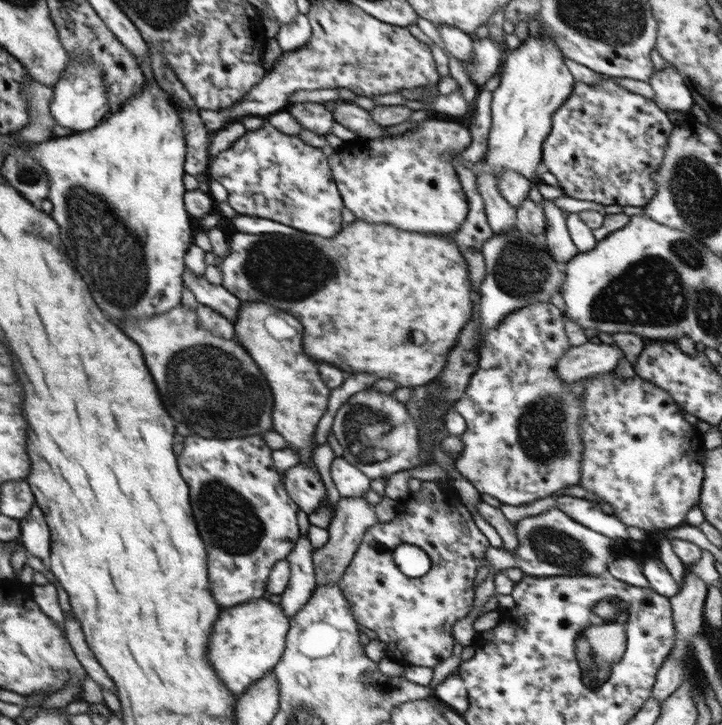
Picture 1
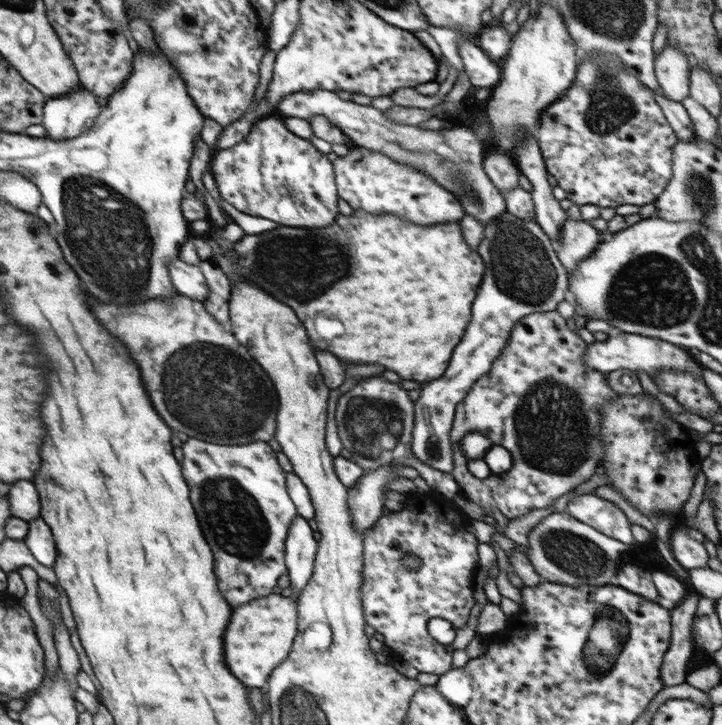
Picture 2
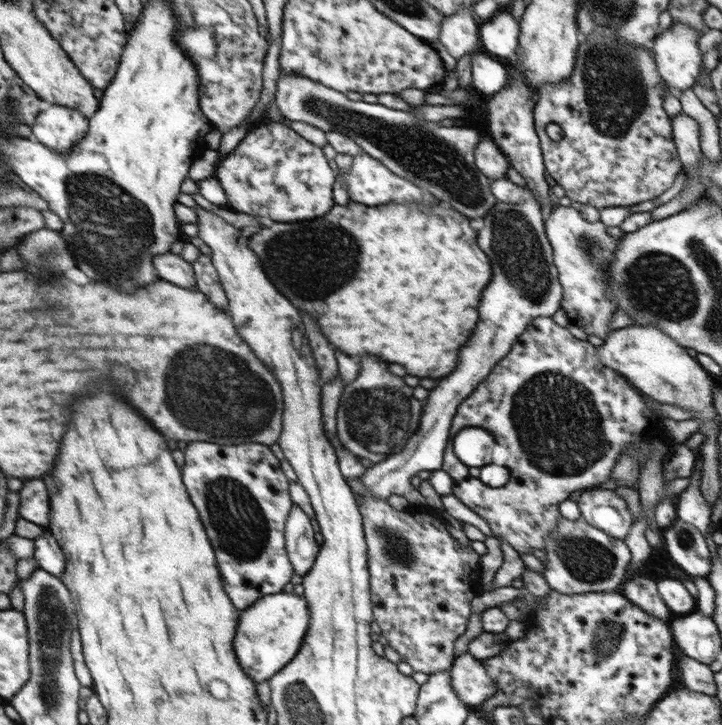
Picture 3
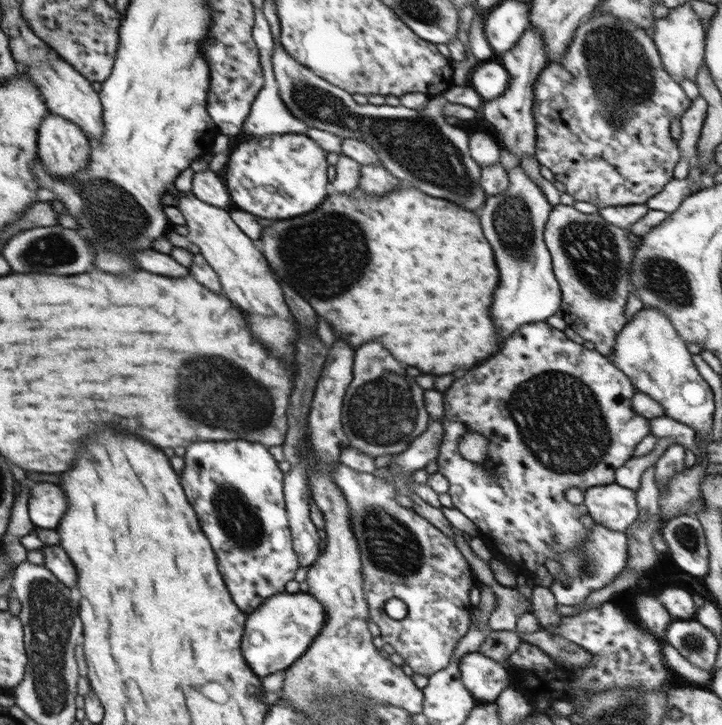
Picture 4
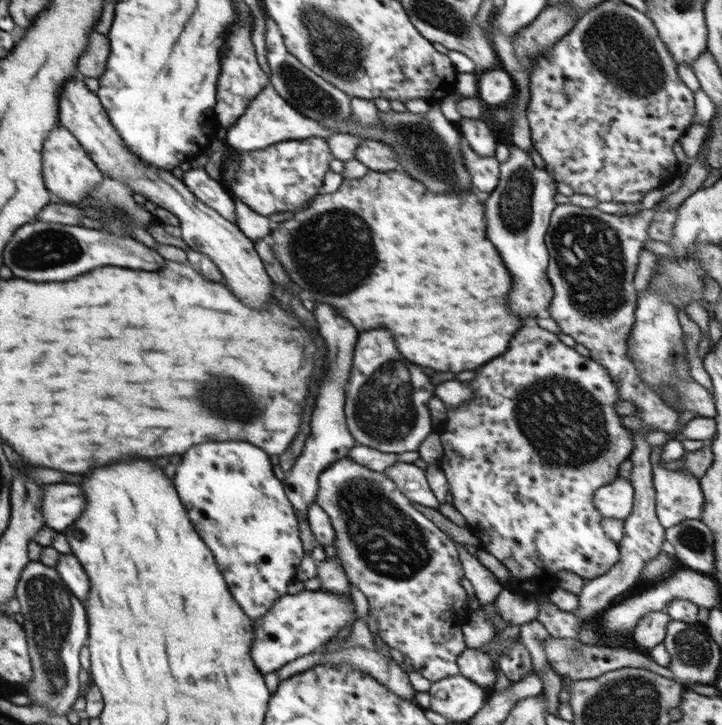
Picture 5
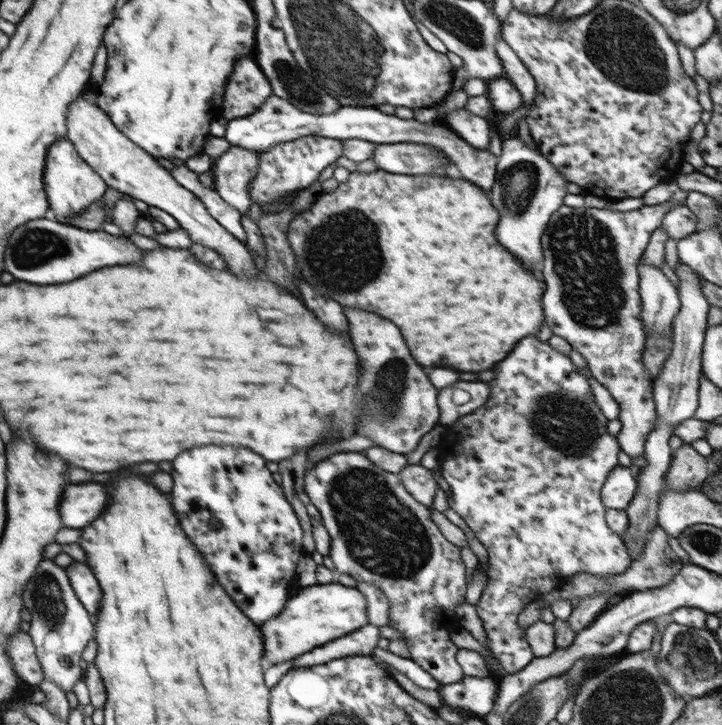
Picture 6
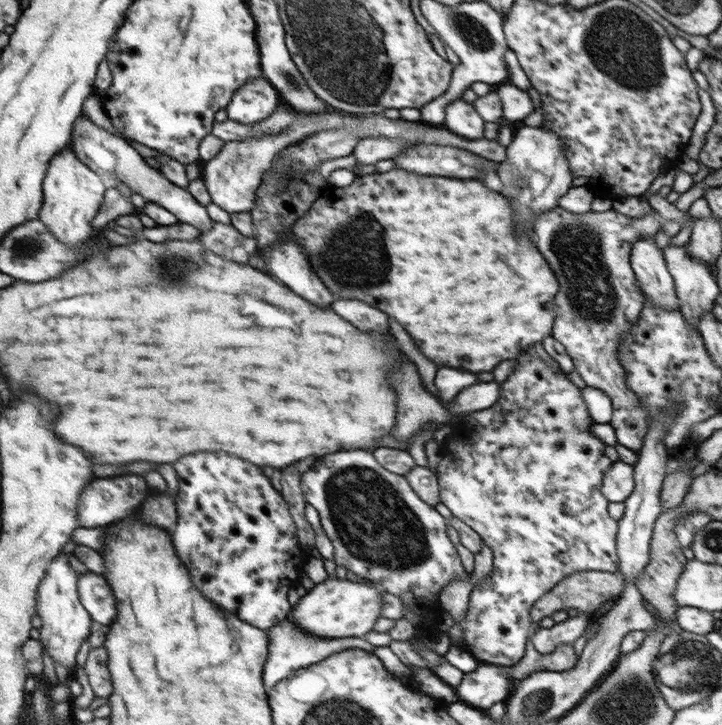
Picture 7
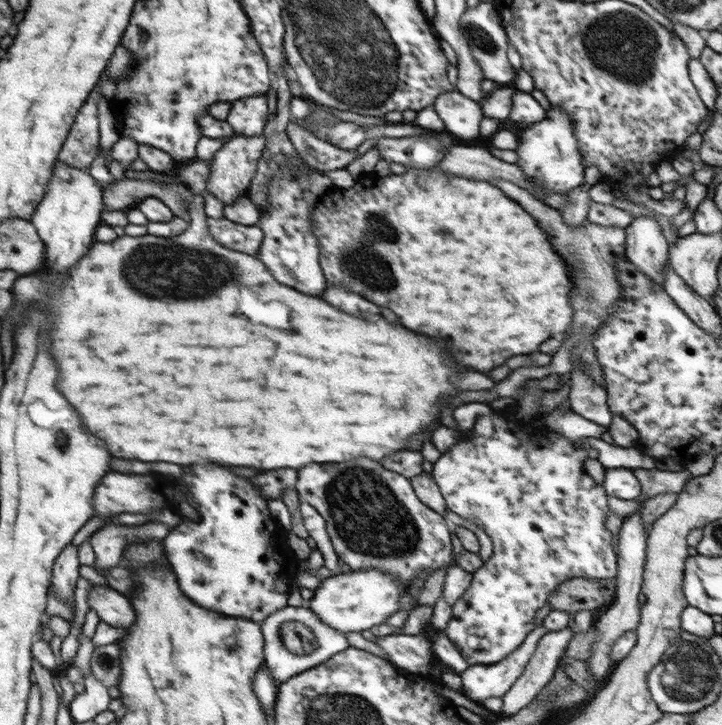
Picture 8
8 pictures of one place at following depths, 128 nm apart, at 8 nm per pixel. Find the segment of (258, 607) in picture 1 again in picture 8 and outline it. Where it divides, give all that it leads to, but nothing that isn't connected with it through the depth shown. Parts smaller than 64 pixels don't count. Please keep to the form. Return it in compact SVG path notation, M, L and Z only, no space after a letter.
M352 570L350 573L340 573L321 580L319 587L308 604L308 608L324 624L343 633L362 632L370 630L386 622L399 610L400 595L408 592L406 586L389 572L381 570Z

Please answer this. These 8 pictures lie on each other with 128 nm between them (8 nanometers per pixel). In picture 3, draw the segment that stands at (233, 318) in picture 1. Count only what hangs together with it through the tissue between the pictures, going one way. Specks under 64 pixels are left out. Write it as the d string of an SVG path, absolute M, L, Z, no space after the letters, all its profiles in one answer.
M170 252L159 254L154 258L154 268L156 274L167 282L172 282L182 288L194 289L196 284L196 273L191 262L182 259L181 255L175 255Z

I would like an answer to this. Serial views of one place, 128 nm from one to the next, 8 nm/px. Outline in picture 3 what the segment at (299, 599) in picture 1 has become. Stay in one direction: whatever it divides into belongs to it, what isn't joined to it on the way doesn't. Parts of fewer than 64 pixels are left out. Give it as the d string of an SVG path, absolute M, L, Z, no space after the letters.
M293 504L285 524L285 549L294 572L304 576L314 566L320 545L314 537L311 518Z

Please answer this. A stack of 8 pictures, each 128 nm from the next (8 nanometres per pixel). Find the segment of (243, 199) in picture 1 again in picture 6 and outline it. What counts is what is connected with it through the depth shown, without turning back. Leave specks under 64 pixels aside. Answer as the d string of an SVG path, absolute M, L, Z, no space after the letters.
M303 136L290 142L278 143L268 150L259 152L259 167L249 184L249 195L254 203L266 204L288 194L308 188L318 180L326 166L343 156L343 141L324 136Z

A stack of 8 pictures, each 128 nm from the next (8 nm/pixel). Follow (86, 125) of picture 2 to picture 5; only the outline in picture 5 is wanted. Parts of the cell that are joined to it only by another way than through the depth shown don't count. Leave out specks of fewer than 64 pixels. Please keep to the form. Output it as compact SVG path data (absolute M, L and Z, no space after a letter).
M61 124L54 126L47 134L41 157L45 185L52 194L62 199L62 203L70 205L86 198L103 179L103 172L79 144L78 139Z

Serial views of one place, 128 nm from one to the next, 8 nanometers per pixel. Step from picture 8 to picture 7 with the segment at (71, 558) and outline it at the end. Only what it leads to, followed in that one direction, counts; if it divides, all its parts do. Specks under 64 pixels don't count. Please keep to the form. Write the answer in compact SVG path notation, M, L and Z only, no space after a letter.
M61 553L54 558L48 569L44 573L36 591L36 614L42 620L42 626L39 628L39 642L45 646L48 656L53 662L59 662L67 667L72 676L77 666L76 654L82 646L82 642L88 639L91 634L91 616L79 601L77 591L77 582L79 573L74 571L70 564L70 553Z

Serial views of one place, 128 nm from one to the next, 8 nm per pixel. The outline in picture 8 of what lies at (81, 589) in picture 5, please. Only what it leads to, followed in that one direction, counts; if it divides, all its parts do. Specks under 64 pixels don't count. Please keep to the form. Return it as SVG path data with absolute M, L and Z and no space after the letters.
M92 585L87 602L100 621L119 630L127 629L135 621L129 597L110 586Z

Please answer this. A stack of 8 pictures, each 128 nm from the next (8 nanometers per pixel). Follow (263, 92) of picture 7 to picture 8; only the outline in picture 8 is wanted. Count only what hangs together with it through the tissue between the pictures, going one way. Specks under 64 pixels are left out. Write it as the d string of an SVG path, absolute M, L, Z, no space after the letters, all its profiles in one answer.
M265 94L231 101L231 109L228 113L227 121L234 129L233 136L257 137L259 134L262 134L267 121L268 113L267 96Z

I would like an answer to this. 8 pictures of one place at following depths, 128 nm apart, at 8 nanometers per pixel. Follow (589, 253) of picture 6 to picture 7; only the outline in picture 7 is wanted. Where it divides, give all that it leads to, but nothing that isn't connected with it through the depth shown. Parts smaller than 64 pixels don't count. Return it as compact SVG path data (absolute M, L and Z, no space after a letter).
M559 206L541 212L535 218L534 232L538 238L536 246L542 252L542 256L548 260L550 270L554 270L560 288L554 298L556 320L551 335L564 346L582 380L588 386L603 390L611 398L616 415L610 424L615 429L617 442L638 452L648 431L647 410L639 401L639 396L626 384L625 368L618 362L618 349L622 345L623 336L636 327L642 313L642 293L630 260L633 244L643 236L655 237L661 230L664 220L652 214L631 218L613 208L604 212L590 211L586 214L574 214Z

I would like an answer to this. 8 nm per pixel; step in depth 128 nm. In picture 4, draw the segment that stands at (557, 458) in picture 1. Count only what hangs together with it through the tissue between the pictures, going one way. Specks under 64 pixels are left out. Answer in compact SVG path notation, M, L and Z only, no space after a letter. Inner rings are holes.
M545 321L529 323L516 330L506 342L504 348L494 354L490 360L486 360L482 366L470 370L464 378L454 380L452 386L444 391L444 422L442 422L444 435L441 438L439 455L437 456L438 472L443 474L449 482L449 491L454 508L461 510L475 525L474 532L477 535L488 535L497 544L498 554L501 557L512 558L524 564L524 570L536 572L539 564L544 565L546 560L552 559L560 562L559 558L564 553L580 550L589 533L582 523L580 516L589 515L589 510L584 506L576 506L565 499L565 492L569 488L579 488L582 492L595 486L604 486L615 482L615 472L627 460L633 456L633 450L642 438L650 435L648 419L642 418L631 405L632 397L637 393L631 380L616 366L613 366L607 358L596 350L587 350L583 345L568 339L564 331L549 326ZM476 432L489 440L489 444L496 444L498 450L488 450L487 460L482 464L476 464L466 460L459 451L459 442L464 434Z

